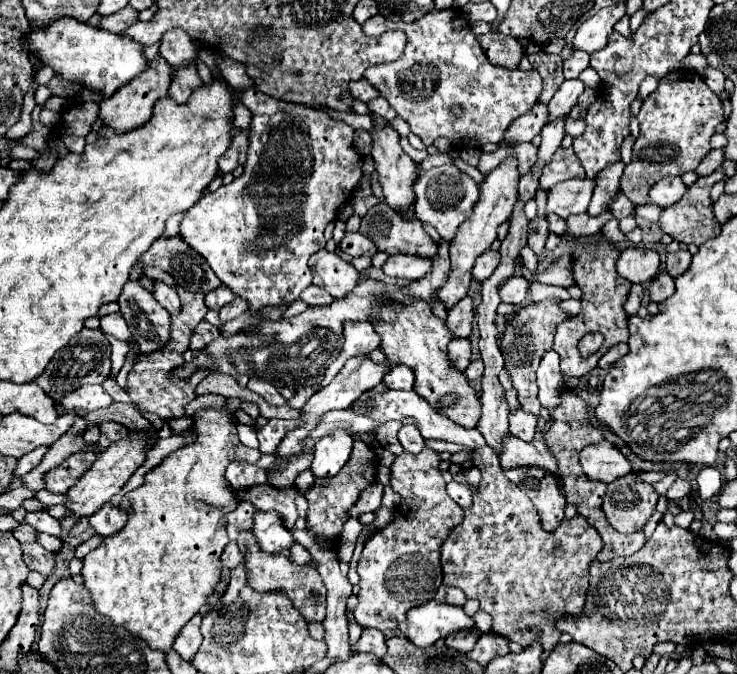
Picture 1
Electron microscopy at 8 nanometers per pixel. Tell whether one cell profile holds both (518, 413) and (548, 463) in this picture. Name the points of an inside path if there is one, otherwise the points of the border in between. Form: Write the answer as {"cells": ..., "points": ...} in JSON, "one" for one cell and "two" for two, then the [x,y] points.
{"cells":"two","points":[[509,432],[512,433],[512,435],[520,437],[520,439],[529,442],[533,441],[534,437],[537,437],[538,434]]}

